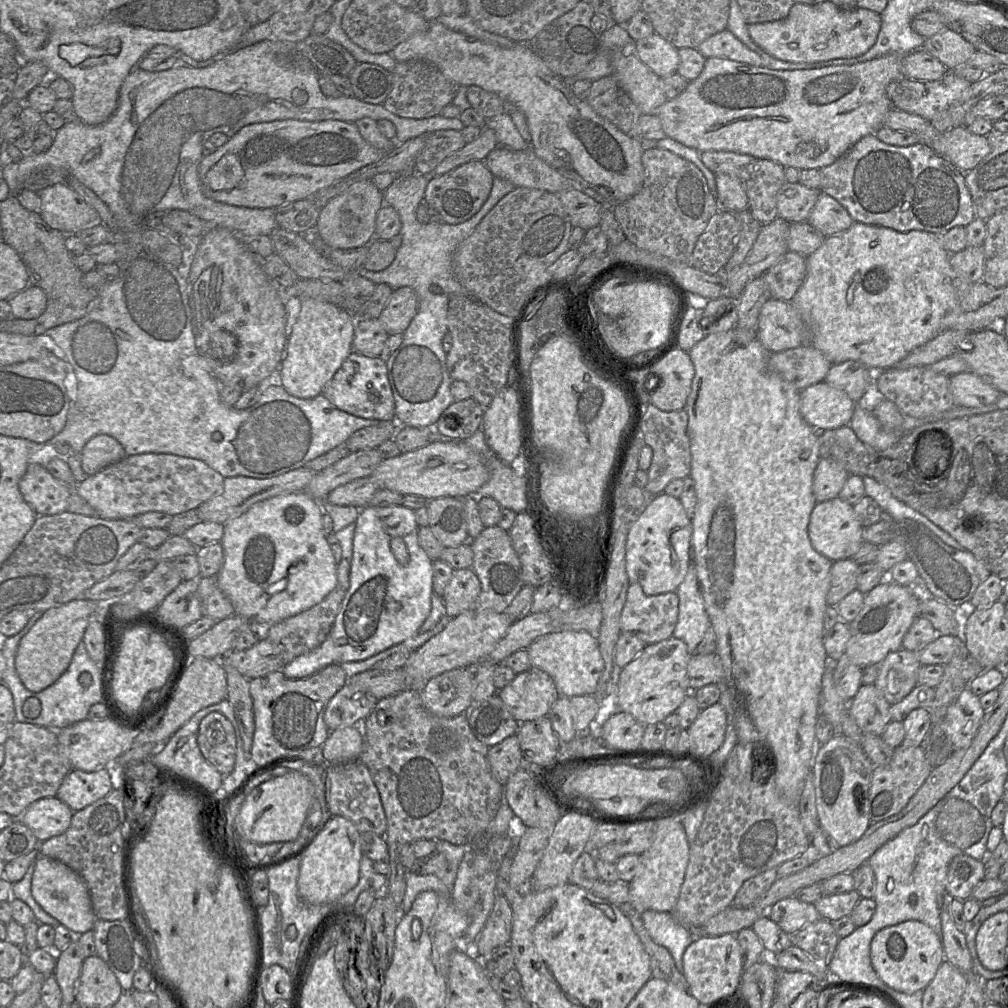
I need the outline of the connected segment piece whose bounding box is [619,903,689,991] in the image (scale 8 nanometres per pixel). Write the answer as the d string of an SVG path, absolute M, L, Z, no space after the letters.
M623 903L619 906L629 918L635 933L640 938L649 956L652 977L665 980L683 990L689 991L686 979L683 973L680 973L676 968L669 951L665 947L656 944L650 937L641 918L641 912L635 909L630 903Z

